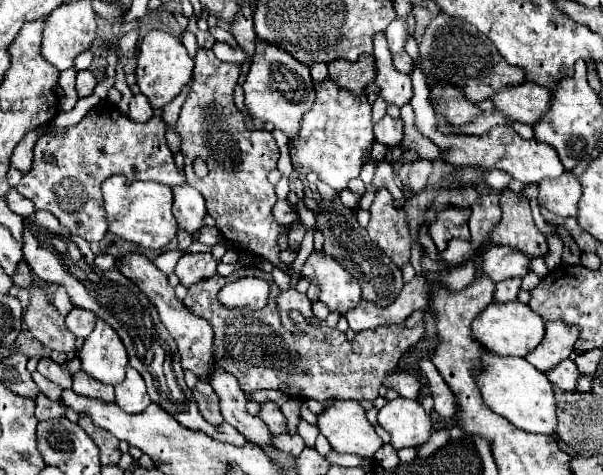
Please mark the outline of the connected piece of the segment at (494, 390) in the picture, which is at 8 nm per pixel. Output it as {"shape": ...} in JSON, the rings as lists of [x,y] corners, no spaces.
{"shape":[[[488,353],[484,357],[484,373],[478,375],[478,387],[486,405],[494,411],[512,421],[518,429],[528,433],[542,433],[552,435],[558,427],[556,417],[556,393],[552,383],[548,381],[546,373],[530,365],[526,359],[520,357],[500,357]]]}

